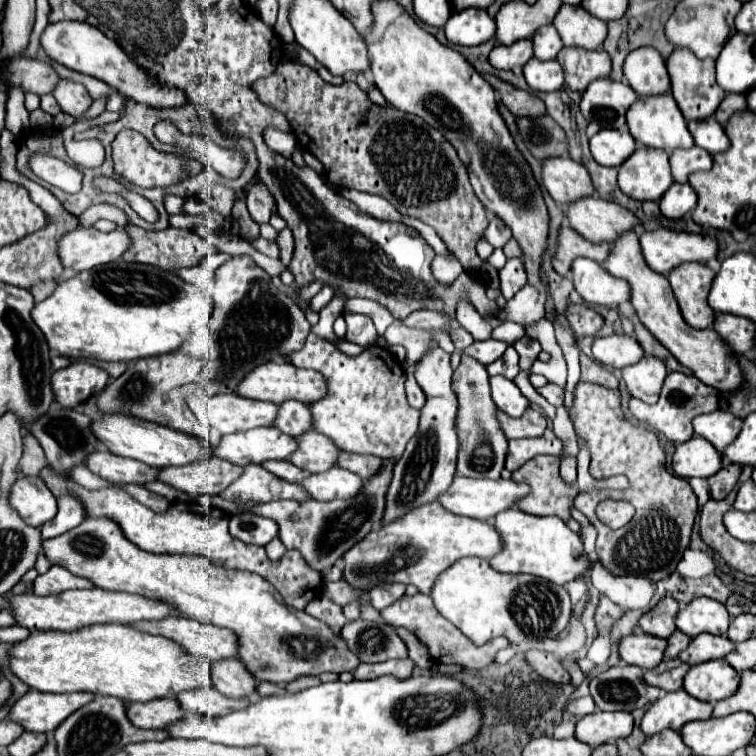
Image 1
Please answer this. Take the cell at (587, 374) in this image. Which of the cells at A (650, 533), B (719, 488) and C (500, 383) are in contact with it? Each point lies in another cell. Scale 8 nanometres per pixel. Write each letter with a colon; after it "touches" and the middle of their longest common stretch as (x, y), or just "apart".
A: touches (600, 385)
B: apart
C: apart

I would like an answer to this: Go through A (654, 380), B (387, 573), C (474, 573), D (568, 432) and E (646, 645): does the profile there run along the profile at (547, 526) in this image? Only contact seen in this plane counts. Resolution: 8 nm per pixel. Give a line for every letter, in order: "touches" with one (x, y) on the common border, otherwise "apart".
A: apart
B: touches (499, 538)
C: touches (520, 573)
D: apart
E: apart

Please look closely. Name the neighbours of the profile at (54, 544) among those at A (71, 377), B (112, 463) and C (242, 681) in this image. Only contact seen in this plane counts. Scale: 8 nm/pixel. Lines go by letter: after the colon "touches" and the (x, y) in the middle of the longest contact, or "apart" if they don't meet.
A: apart
B: apart
C: touches (248, 670)

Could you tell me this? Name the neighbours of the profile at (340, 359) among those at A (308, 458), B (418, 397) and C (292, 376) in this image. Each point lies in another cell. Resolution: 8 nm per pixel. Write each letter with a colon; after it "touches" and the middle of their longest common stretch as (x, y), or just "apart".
A: touches (330, 437)
B: touches (405, 395)
C: touches (316, 371)

